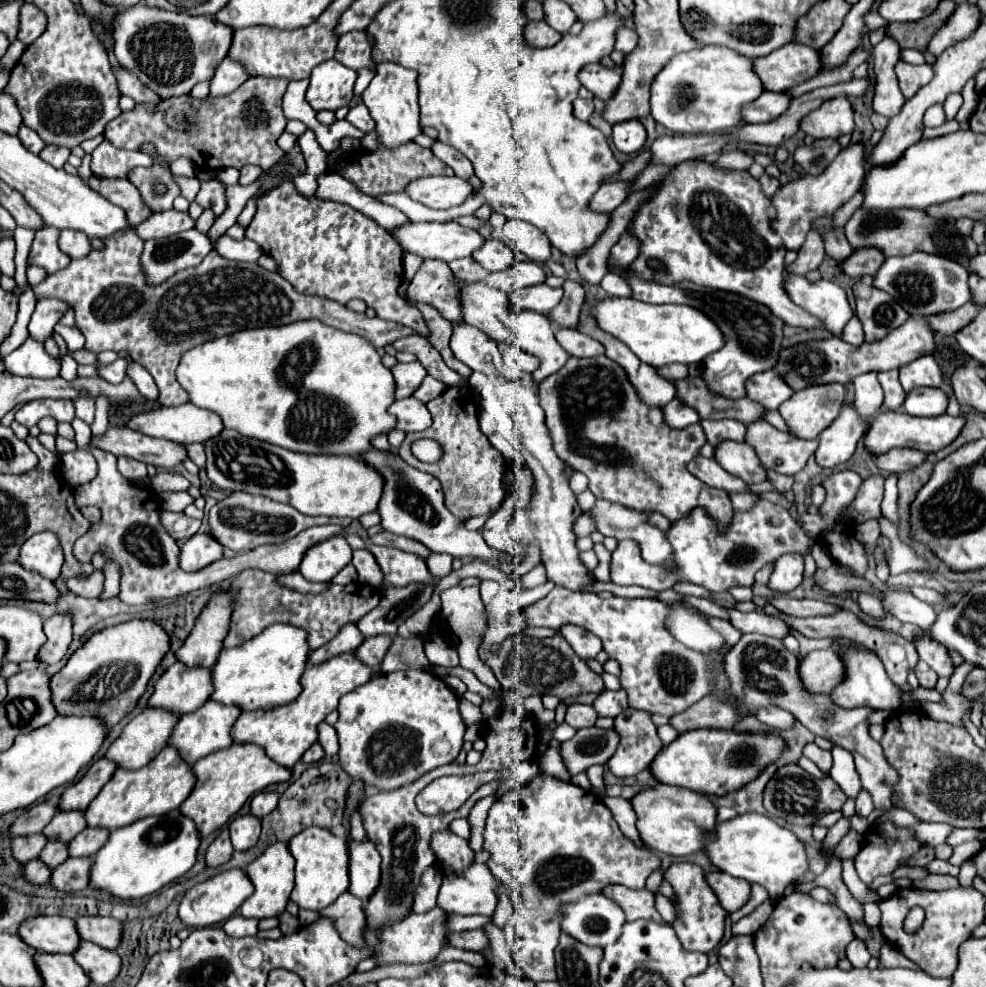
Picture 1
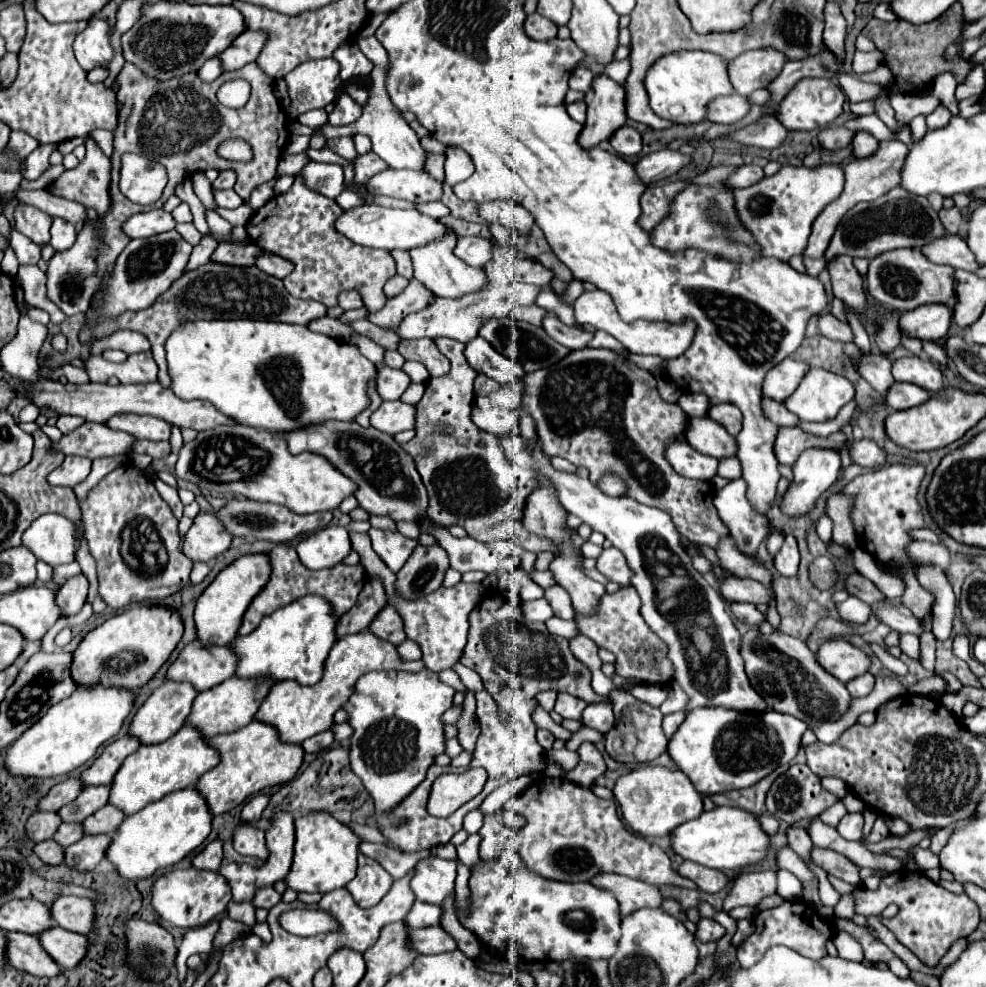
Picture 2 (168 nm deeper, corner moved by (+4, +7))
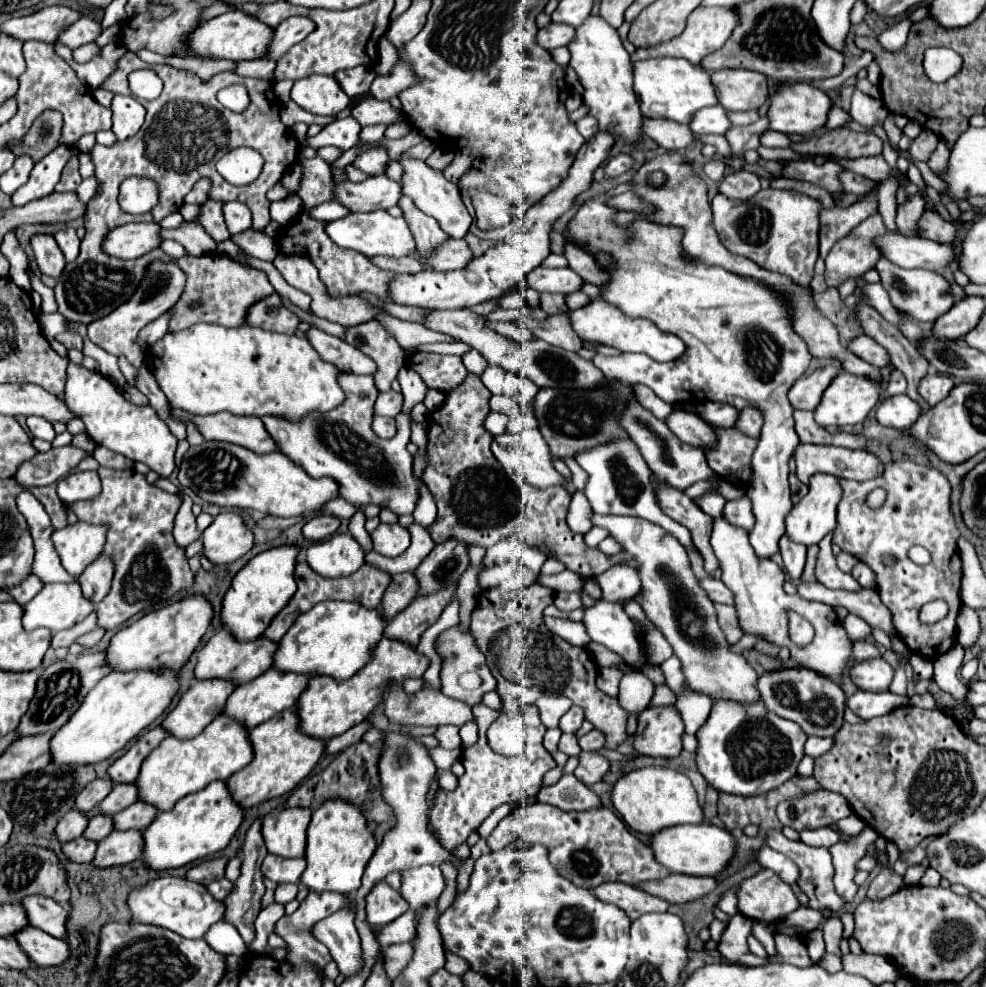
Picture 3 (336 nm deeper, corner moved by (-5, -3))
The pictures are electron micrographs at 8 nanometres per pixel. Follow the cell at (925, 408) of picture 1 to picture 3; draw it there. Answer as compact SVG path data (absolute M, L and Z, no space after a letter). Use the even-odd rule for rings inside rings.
M907 395L883 399L875 413L879 425L891 427L897 431L909 429L919 415L921 415L921 407L917 407L917 403L913 403L913 399L909 399Z

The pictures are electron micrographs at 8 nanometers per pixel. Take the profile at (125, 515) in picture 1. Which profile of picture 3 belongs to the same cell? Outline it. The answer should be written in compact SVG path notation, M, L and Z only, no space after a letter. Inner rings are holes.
M99 467L97 473L101 477L103 491L89 501L75 503L71 509L81 521L109 525L103 553L113 559L115 577L111 591L97 607L97 627L111 631L139 611L165 603L179 591L189 589L195 581L195 575L189 569L185 549L177 547L171 535L173 519L181 507L181 499L149 485L145 475L137 473L135 469Z

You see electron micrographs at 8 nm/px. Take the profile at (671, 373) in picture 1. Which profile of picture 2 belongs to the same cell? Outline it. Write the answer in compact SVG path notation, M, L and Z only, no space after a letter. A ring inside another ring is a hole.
M601 330L596 331L593 339L587 346L592 348L607 348L613 350L619 355L628 352L628 350L618 340Z

